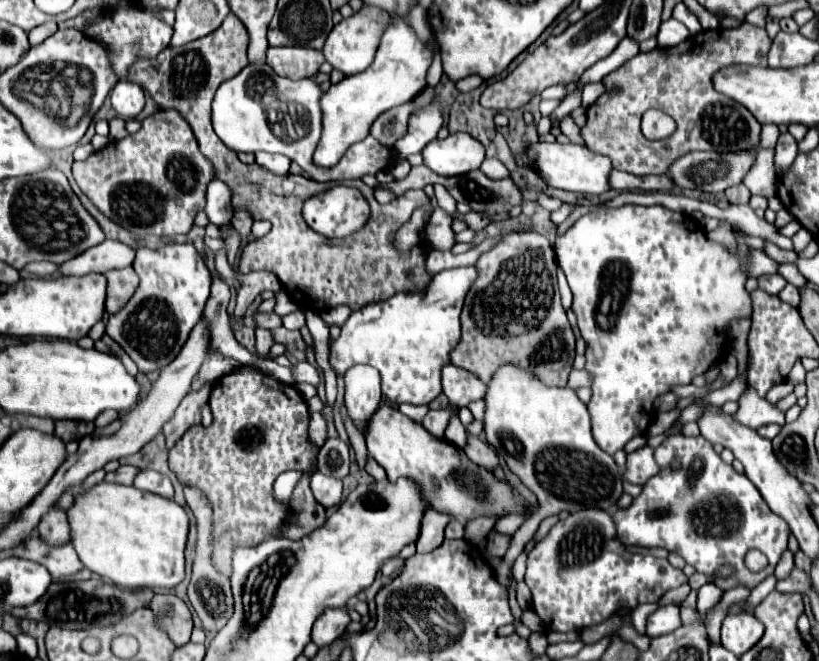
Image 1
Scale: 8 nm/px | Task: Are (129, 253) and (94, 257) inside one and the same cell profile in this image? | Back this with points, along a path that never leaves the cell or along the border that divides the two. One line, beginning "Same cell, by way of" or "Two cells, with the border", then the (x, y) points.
Same cell, by way of (112, 250)

